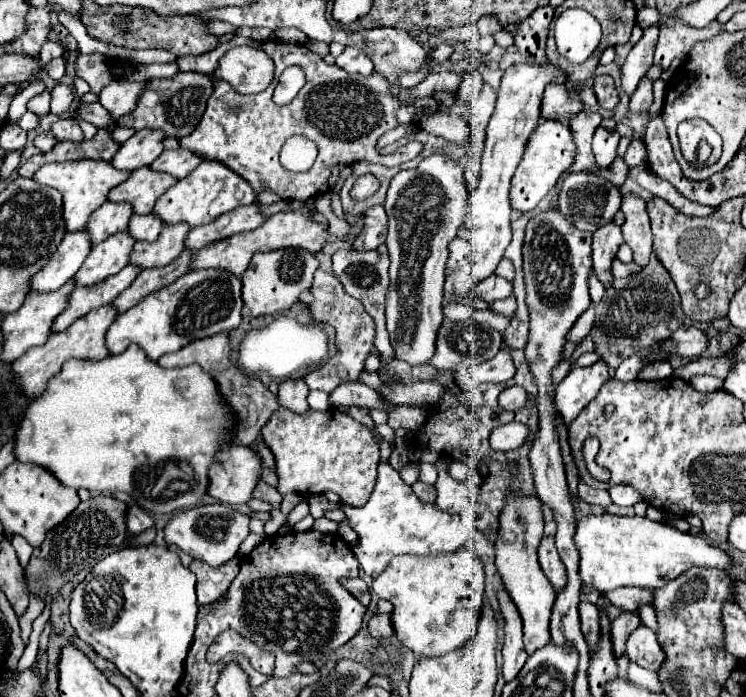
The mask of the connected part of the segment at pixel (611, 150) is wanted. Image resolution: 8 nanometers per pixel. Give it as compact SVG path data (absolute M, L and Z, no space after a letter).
M599 126L594 133L592 150L596 164L599 168L608 170L616 158L616 146L618 146L620 134L617 131L608 131Z

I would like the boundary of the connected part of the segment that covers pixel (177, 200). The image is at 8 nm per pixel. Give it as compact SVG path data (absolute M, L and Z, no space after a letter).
M200 162L198 168L194 168L186 178L178 180L174 186L170 186L154 204L152 214L158 216L164 224L180 224L186 222L190 228L204 226L218 216L238 208L248 206L256 202L254 190L246 180L242 180L238 174L226 170L220 162Z

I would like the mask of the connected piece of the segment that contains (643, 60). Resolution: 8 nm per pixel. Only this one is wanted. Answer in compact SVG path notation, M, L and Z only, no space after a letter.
M648 28L644 30L640 42L634 46L627 55L622 65L622 84L620 88L632 96L640 78L653 65L654 51L656 48L656 40L658 40L658 28Z

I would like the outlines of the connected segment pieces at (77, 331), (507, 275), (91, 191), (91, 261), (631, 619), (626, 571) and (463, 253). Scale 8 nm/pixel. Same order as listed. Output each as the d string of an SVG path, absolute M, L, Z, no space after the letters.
M102 306L86 316L82 316L80 320L76 320L66 332L58 332L58 334L50 334L50 338L46 340L44 346L36 346L30 348L22 358L12 362L14 368L14 382L18 382L18 390L22 390L22 394L26 394L28 398L36 398L46 390L48 378L52 378L54 374L60 372L62 364L66 360L102 360L108 356L108 350L104 346L104 336L108 326L114 322L116 312L112 306Z
M503 258L496 270L495 270L495 274L503 277L504 279L508 280L508 281L512 281L512 279L514 278L514 267L512 265L512 262L510 262L508 259Z
M78 160L78 162L58 162L46 164L34 174L34 182L42 186L56 188L62 194L62 218L66 222L66 232L82 230L90 218L90 214L106 202L106 194L122 184L130 176L128 170L116 170L110 162L96 162L96 160Z
M118 232L104 242L92 246L88 258L80 266L80 270L74 274L76 286L94 286L102 280L106 280L112 274L118 274L128 264L128 256L132 252L134 240L128 236L128 232Z
M622 612L610 626L610 640L614 642L614 656L620 658L626 650L626 638L640 626L640 618L630 612Z
M596 514L586 516L576 522L574 544L580 552L578 572L582 580L582 592L600 592L622 586L640 588L662 588L666 582L680 576L690 566L718 568L726 570L730 556L714 546L708 546L704 538L694 534L684 534L668 524L652 522L646 516L616 516L616 514Z
M454 238L448 246L448 262L446 262L446 268L448 270L456 270L462 266L462 258L468 258L470 254L470 244L462 238Z

